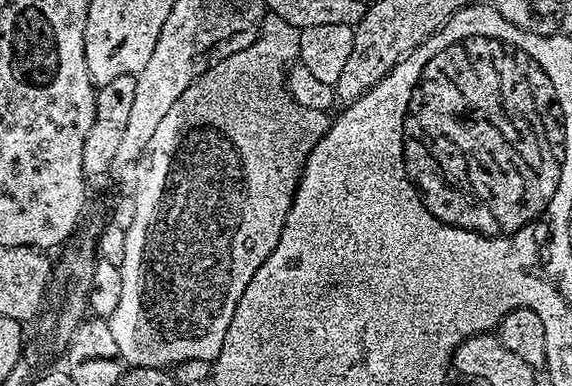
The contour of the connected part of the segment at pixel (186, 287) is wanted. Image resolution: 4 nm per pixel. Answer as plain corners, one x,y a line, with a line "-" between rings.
267,17
254,45
244,48
235,57
221,62
209,74
202,74
185,92
168,108
168,116
160,120
160,128
156,128
156,136
148,144
142,159
136,163
138,179
134,182
132,197
136,200
136,220
132,220
132,228
126,230
124,240
124,264
122,279
124,289
120,292
120,305
108,319
112,328
112,336
116,340
116,348
120,352
123,363
133,368
173,368
188,360
206,360
213,363
220,348
224,348
224,336
228,332
228,324
232,324
232,316
236,312
236,304
240,304
240,296
244,296
244,288
248,288
248,280
256,276
256,268
272,256
272,248
280,240
280,232
284,228
284,220
288,216
288,208
292,208
294,193
298,182
302,179
302,169
312,152
312,148
324,136
330,127
332,118
325,110
304,108
295,102
286,88
288,67
299,57
301,29
288,24
282,18

